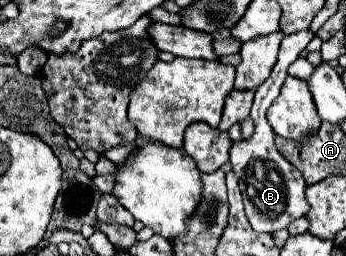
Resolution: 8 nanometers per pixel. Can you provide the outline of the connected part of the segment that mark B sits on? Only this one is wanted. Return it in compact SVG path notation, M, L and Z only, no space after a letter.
M302 30L302 32L294 32L290 36L284 36L284 40L280 44L278 62L276 62L272 74L268 76L268 80L256 90L256 96L254 96L254 106L250 110L250 118L254 120L254 136L250 136L250 140L236 140L234 146L230 148L230 164L232 164L232 170L238 176L238 182L242 188L246 216L256 232L274 234L276 230L288 228L288 224L292 220L302 218L308 212L308 202L304 198L304 190L306 190L304 176L274 148L276 136L266 120L266 110L278 96L280 86L284 84L284 80L288 76L288 66L300 56L300 52L308 46L308 42L312 38L314 38L312 30Z

